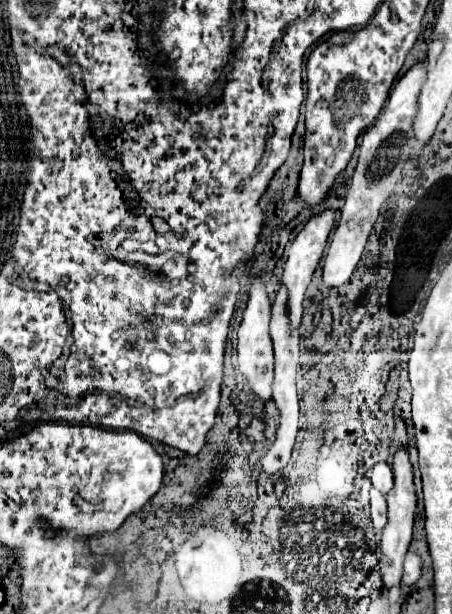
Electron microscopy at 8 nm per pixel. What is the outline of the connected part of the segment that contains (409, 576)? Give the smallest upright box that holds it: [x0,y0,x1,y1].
[402,550,422,586]

